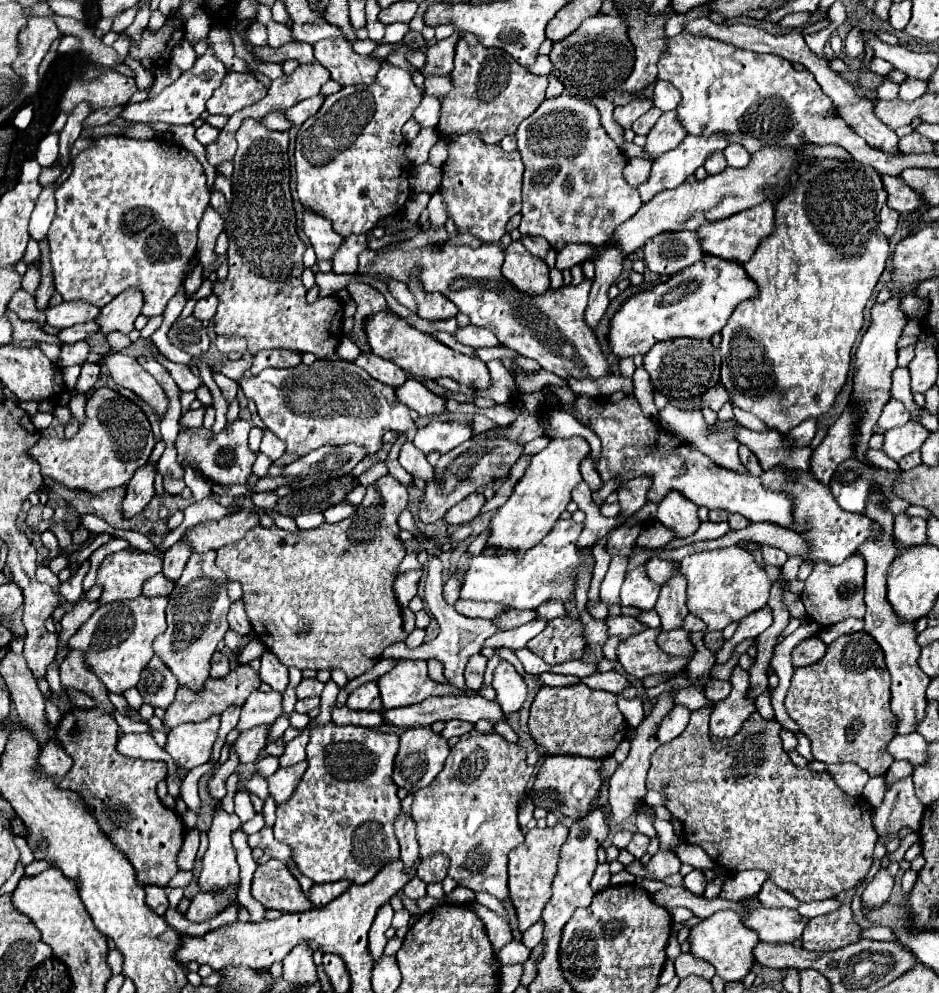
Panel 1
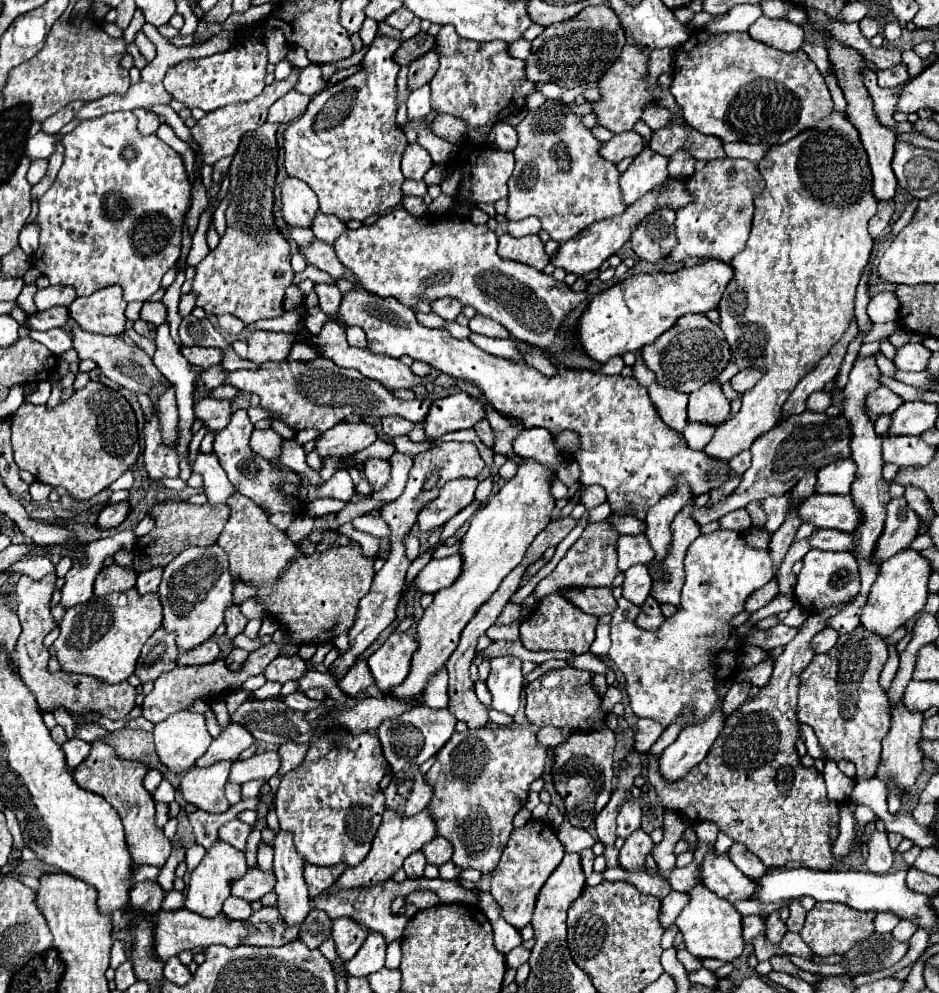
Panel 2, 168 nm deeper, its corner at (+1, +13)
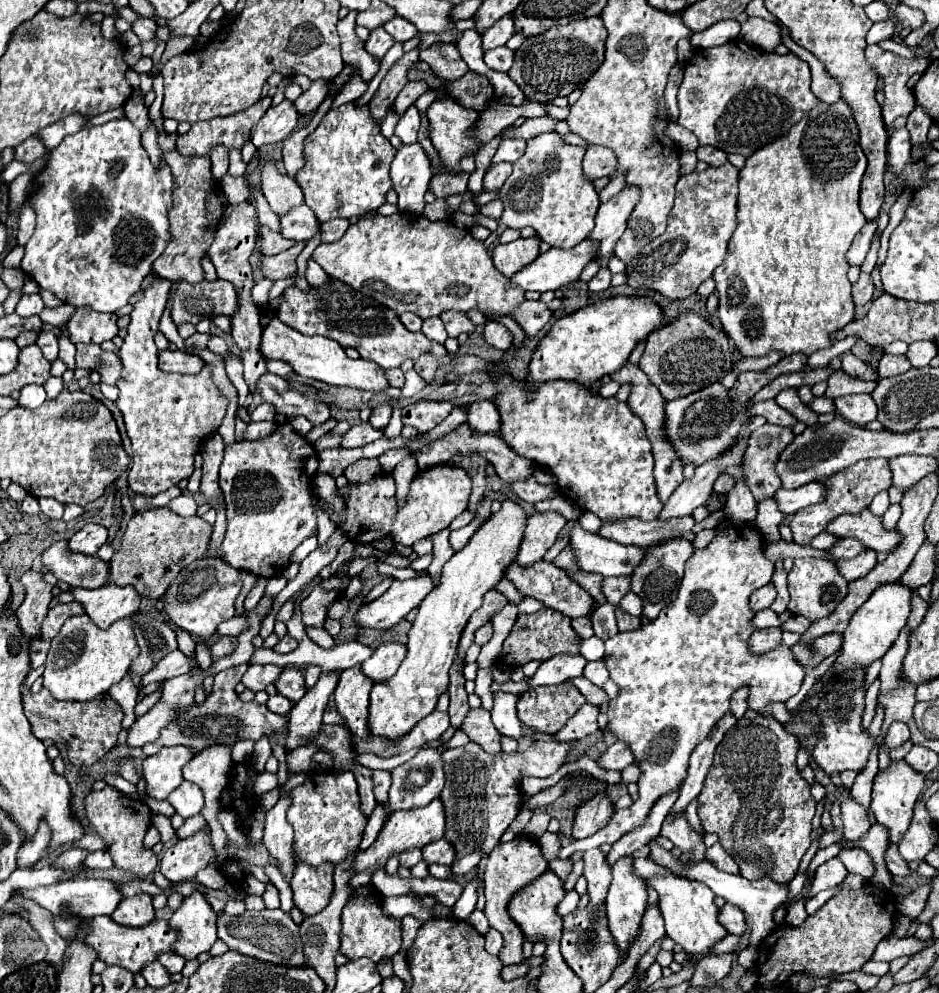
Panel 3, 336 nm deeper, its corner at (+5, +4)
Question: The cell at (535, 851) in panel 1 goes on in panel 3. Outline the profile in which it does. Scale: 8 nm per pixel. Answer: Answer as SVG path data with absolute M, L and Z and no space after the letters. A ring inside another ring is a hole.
M517 836L511 842L501 842L497 844L497 848L489 854L487 866L485 866L485 916L489 920L489 926L499 930L503 934L503 948L499 952L499 960L509 966L509 964L521 964L525 960L521 946L523 946L523 934L519 932L517 924L513 924L513 920L507 914L507 904L511 900L511 896L523 888L525 884L533 882L535 878L539 878L543 872L547 872L547 860L541 854L541 848L537 844L537 840L529 838L529 836Z

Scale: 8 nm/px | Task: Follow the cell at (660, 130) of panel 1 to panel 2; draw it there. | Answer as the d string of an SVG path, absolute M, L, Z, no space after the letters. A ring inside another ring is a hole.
M627 131L623 135L615 135L611 141L607 141L601 147L601 157L605 157L607 161L619 163L625 157L637 157L643 149L645 149L647 141L645 137L641 137L635 131Z

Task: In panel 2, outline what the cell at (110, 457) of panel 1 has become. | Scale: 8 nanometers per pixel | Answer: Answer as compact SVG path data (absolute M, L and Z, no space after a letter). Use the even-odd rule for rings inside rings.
M89 381L87 387L75 391L67 401L59 403L55 409L47 409L45 405L23 403L13 413L11 431L13 431L11 443L13 443L15 463L21 469L27 469L31 475L35 475L37 481L49 483L53 487L57 485L65 487L75 499L91 499L93 495L109 487L129 467L135 465L141 451L137 419L129 401L123 395L119 395L119 391L99 381Z

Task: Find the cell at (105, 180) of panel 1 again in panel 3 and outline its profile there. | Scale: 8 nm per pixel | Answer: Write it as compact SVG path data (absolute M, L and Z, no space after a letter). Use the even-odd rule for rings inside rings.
M127 118L65 136L63 142L51 150L47 168L35 176L29 194L29 206L37 214L37 224L25 246L23 272L33 278L39 288L51 290L61 302L87 306L95 312L115 312L123 308L129 298L141 290L143 278L151 272L153 262L169 242L167 210L171 208L171 190L173 174L167 166L155 170L141 146L141 132Z

